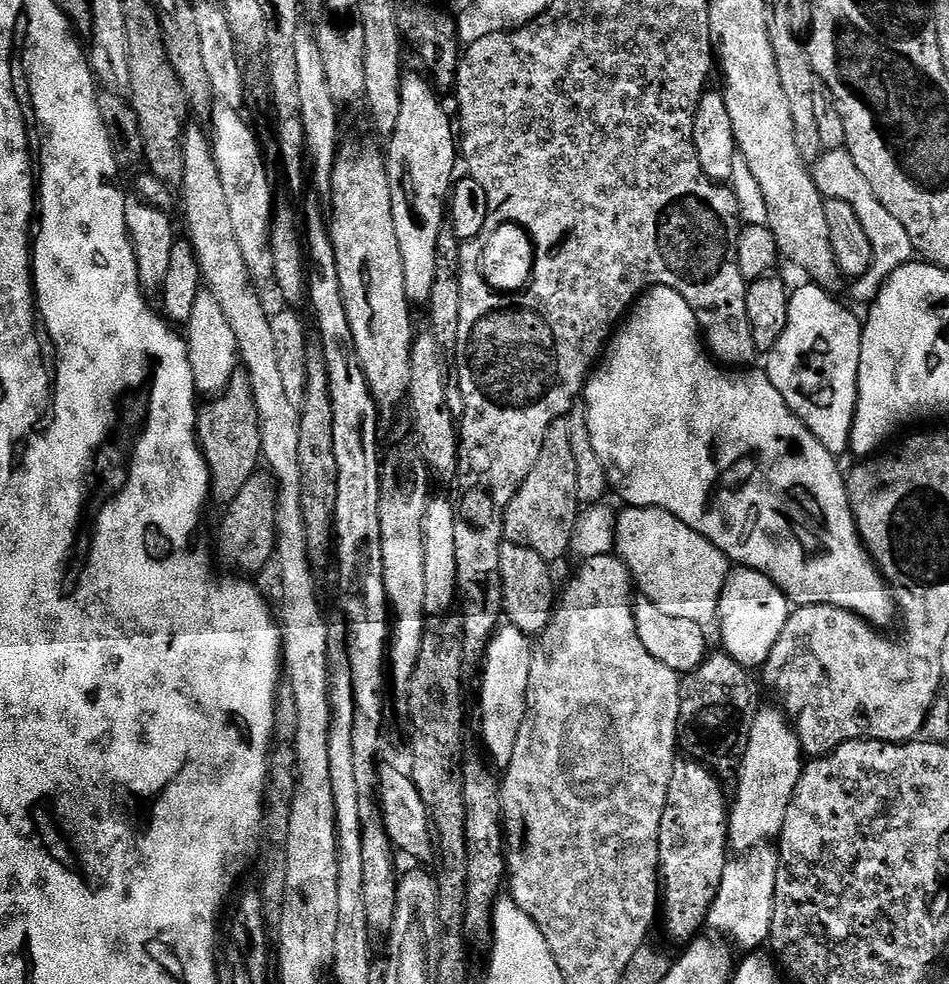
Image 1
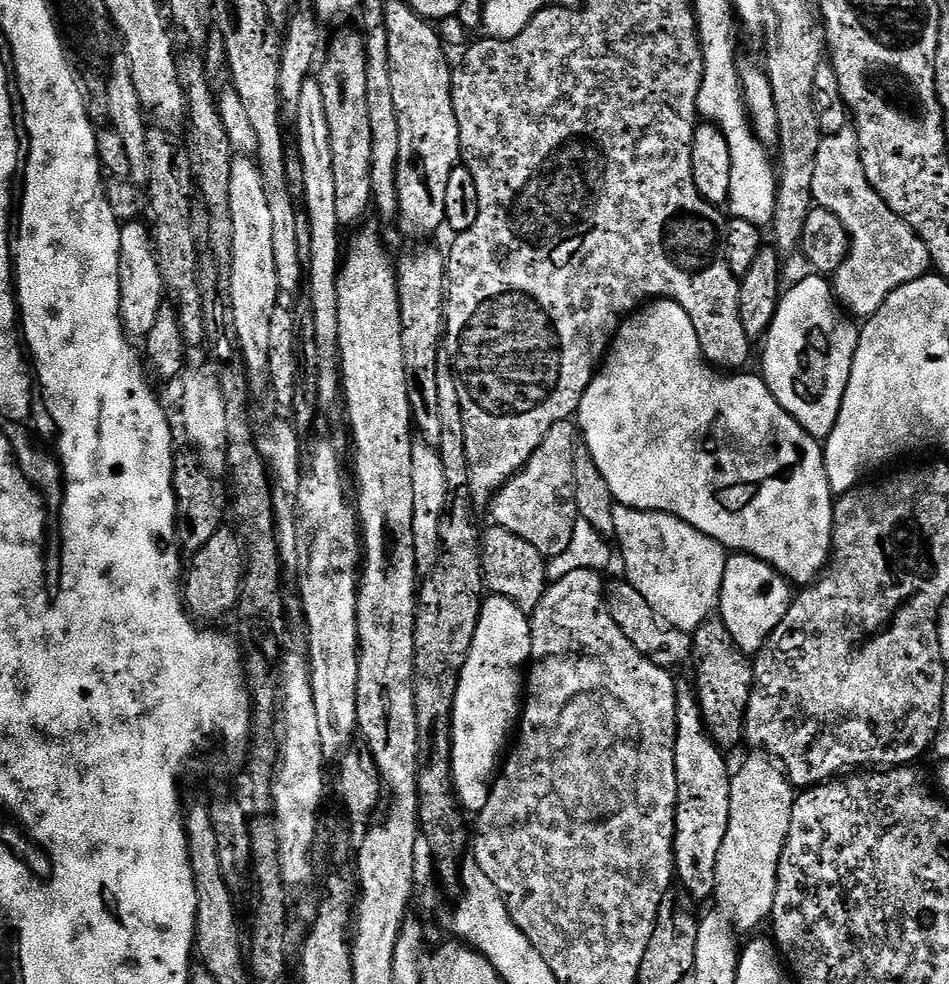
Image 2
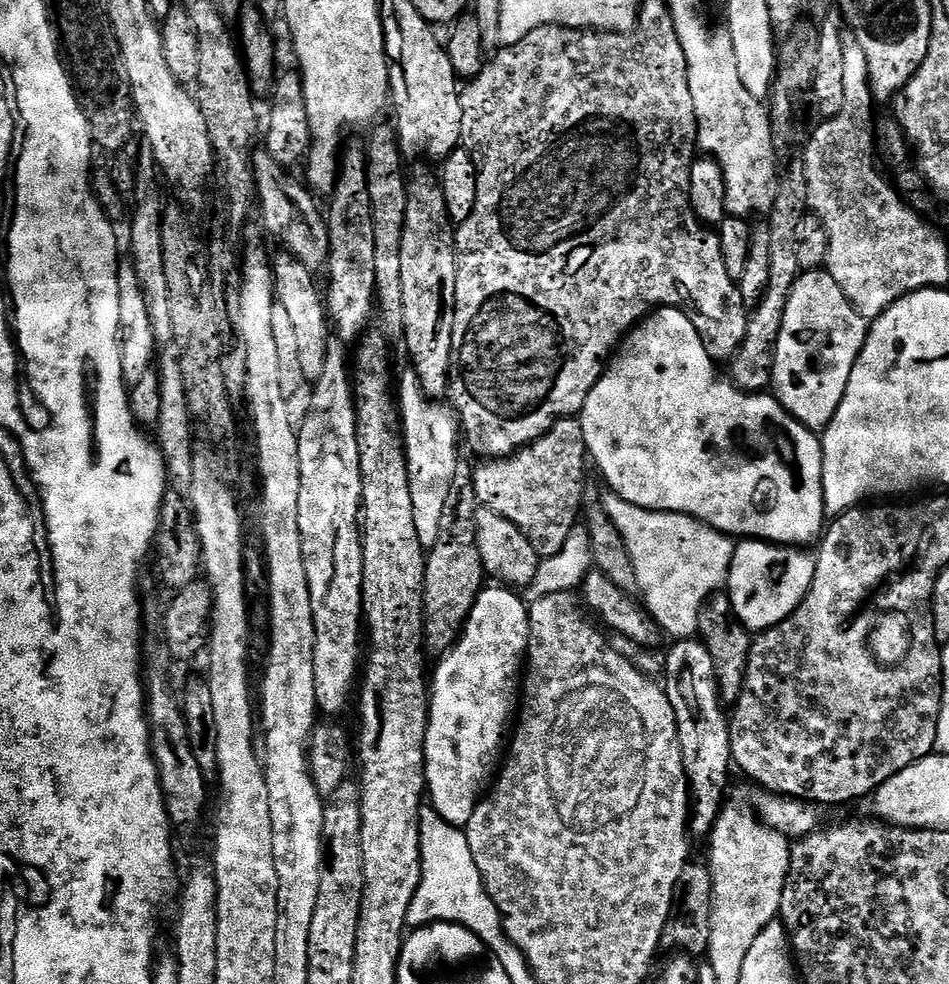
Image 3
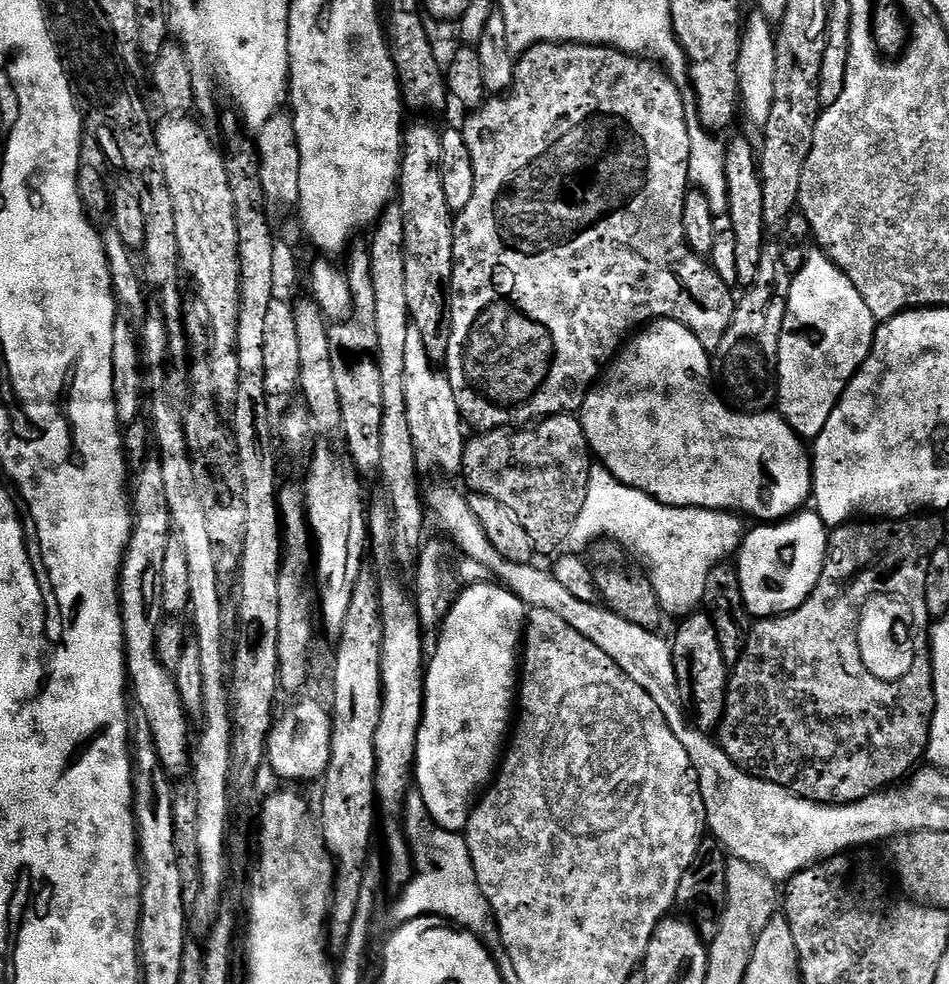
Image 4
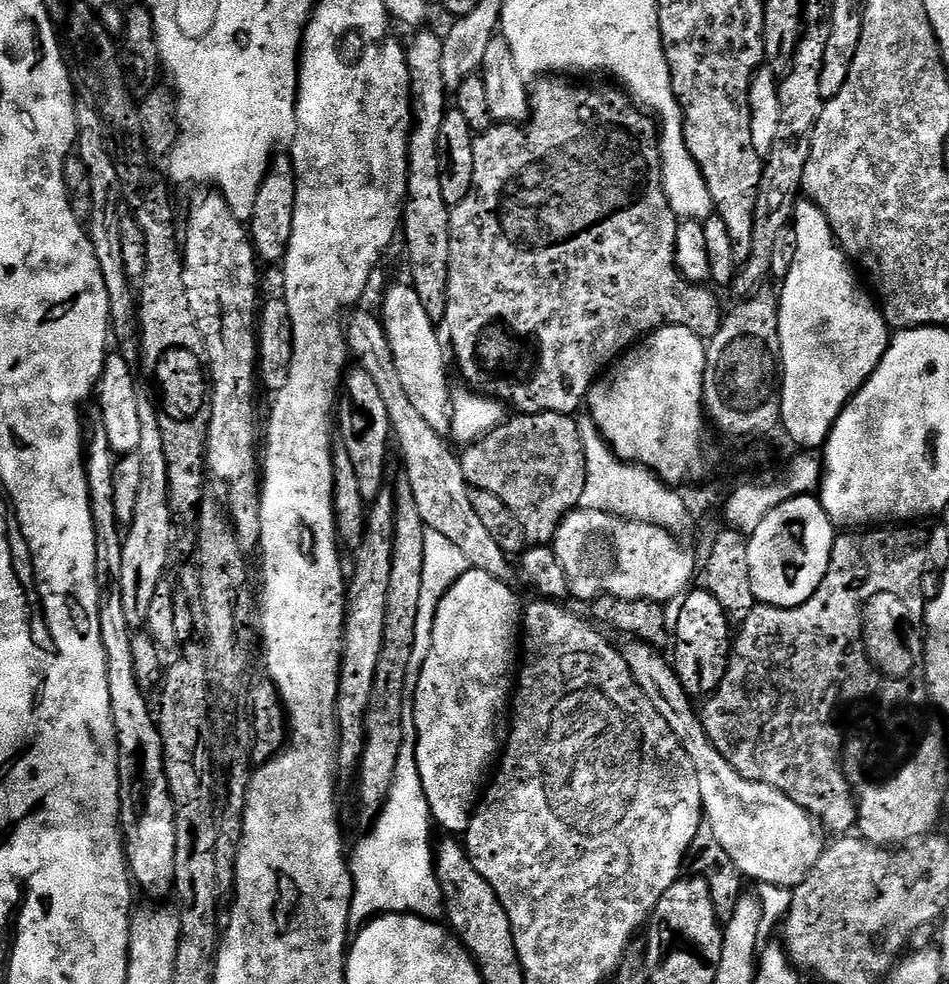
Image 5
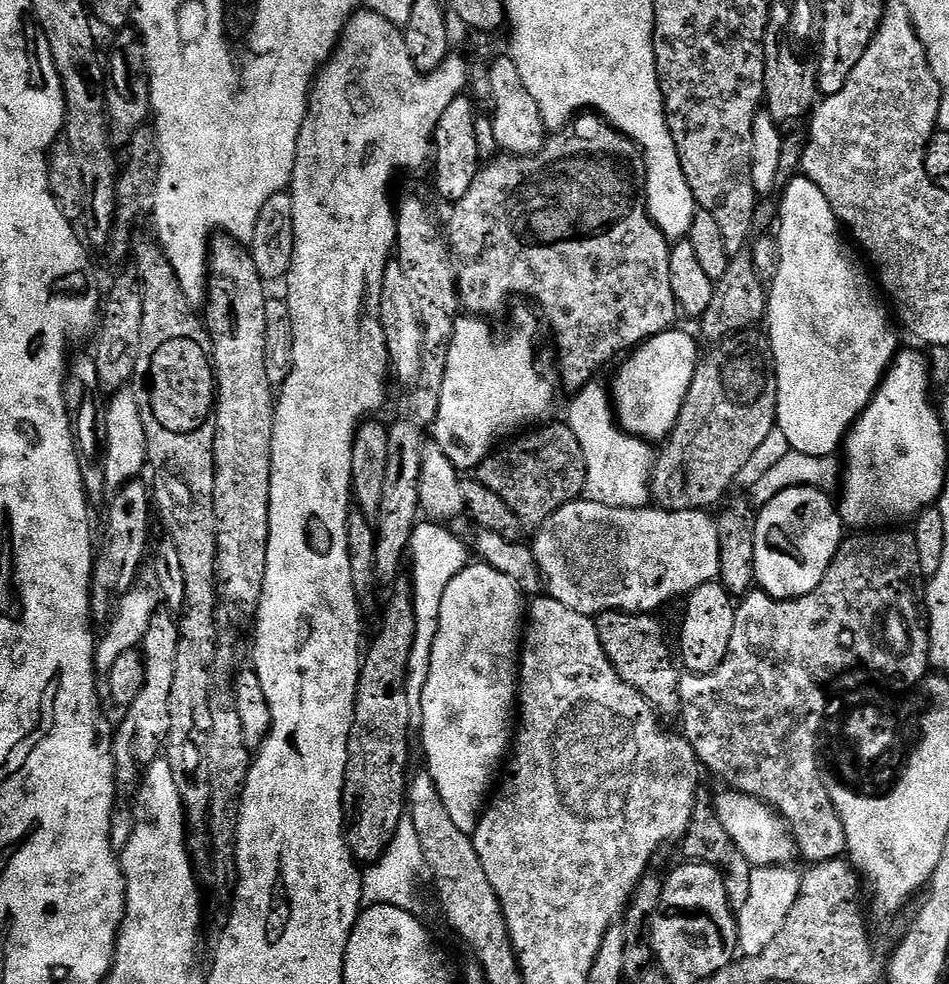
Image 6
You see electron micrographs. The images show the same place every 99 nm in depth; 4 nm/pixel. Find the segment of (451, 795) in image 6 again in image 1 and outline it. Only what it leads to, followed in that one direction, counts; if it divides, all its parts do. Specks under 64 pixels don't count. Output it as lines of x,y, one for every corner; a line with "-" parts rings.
505,623
496,629
484,652
484,673
480,676
480,736
488,747
491,763
500,770
508,768
510,758
514,758
514,742
526,714
533,647
533,641
522,630

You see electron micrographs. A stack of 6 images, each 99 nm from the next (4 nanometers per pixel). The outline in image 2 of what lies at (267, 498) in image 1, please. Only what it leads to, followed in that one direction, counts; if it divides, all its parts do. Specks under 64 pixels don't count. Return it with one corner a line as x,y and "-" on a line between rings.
222,526
206,542
206,546
191,555
182,582
182,595
186,609
200,622
220,620
231,613
240,602
240,580
244,576
244,549
233,529

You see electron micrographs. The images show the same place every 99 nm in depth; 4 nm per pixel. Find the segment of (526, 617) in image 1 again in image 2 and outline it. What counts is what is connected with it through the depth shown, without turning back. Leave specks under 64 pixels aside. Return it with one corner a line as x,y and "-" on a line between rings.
495,526
489,527
489,529
488,533
487,531
483,533
480,545
480,557
484,567
484,583
487,591
493,596
501,596
510,602
514,602
514,606
518,606
523,612
531,614
538,606
538,602
542,602
544,591
548,589
550,583
547,574
546,557
538,554
538,550
534,550
534,546
530,546
530,542
518,538
518,534
510,534
510,530

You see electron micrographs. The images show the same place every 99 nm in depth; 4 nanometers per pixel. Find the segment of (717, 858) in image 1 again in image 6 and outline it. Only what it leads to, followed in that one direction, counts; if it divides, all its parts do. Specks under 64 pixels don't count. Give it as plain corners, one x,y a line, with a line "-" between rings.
713,582
688,593
686,603
684,621
680,624
679,663
688,672
712,672
720,665
722,658
726,658
726,650
730,650
730,634
734,634
736,617
734,598
721,584

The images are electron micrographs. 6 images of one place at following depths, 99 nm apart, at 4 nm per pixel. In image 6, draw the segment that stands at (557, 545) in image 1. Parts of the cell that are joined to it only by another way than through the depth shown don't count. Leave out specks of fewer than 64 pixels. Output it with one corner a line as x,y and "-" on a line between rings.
567,422
552,423
517,435
511,442
497,447
474,469
474,479
486,486
486,490
494,490
518,514
524,530
540,528
559,508
584,496
586,462
582,446
578,446
578,438
574,438
574,430
570,430

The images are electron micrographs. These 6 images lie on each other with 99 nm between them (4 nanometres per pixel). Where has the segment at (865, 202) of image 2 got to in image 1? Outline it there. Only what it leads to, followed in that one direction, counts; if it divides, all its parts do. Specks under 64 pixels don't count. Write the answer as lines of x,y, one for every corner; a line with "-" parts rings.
844,148
825,151
816,161
811,173
818,190
825,198
841,200
854,206
854,214
858,214
858,222
862,222
862,230
866,230
866,238
870,238
872,247
870,266
866,274
855,277
851,284
853,298
858,303
864,304
863,306
871,305
885,280
890,278
890,274
894,274
894,270
898,270
903,264
913,263
914,249
910,242
910,234
906,234
906,226
902,226
902,222
898,222
898,218
894,218
894,214
890,214
890,210
886,210
882,202
878,202
878,198
874,198
874,190
870,190
870,182
866,182
866,178
858,174
850,154

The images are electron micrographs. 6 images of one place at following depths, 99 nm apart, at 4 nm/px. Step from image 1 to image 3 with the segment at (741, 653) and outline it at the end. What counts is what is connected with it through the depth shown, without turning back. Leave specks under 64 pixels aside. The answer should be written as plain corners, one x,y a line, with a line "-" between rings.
741,539
728,571
726,595
734,606
734,614
749,633
759,634
780,624
804,601
816,573
815,559
796,546
770,544
766,540

